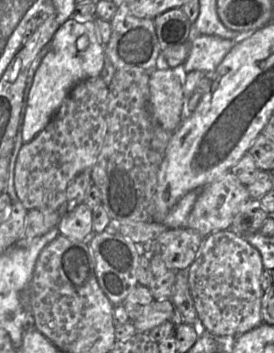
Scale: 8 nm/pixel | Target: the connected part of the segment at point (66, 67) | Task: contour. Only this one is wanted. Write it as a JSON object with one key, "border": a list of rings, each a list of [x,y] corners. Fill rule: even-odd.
{"border":[[[71,17],[59,26],[29,91],[24,112],[23,143],[32,141],[48,125],[66,96],[79,82],[100,76],[105,56],[105,45],[99,40],[94,20]]]}

